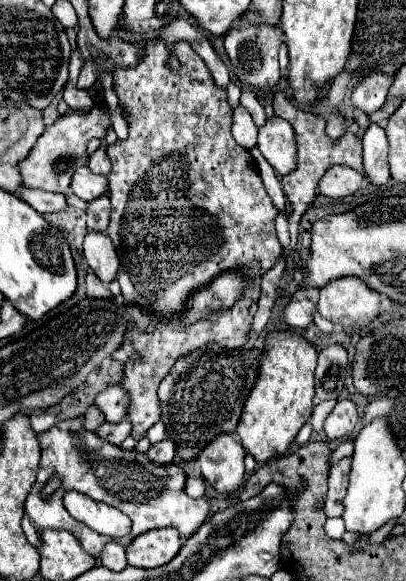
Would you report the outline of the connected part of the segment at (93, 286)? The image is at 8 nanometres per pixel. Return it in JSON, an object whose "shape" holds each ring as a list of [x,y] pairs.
{"shape":[[[87,272],[85,284],[87,284],[87,296],[91,296],[91,298],[111,298],[109,288],[101,280],[97,280],[97,276],[93,272]]]}

